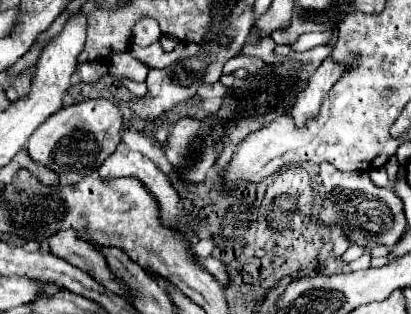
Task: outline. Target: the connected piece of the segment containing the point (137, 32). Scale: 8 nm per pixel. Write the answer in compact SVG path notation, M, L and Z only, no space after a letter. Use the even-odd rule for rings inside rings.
M143 16L143 18L139 18L139 20L135 22L131 40L133 40L133 44L137 44L137 46L149 46L149 44L157 42L159 36L161 36L159 24L157 24L153 18Z

